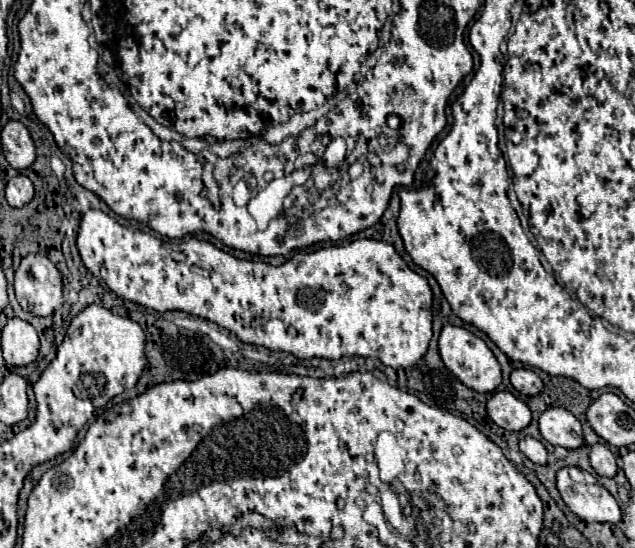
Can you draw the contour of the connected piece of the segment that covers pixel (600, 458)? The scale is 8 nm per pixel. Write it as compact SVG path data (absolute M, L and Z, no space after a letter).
M594 444L592 446L590 462L592 462L592 468L596 470L598 476L616 476L616 472L618 472L616 456L604 444Z

